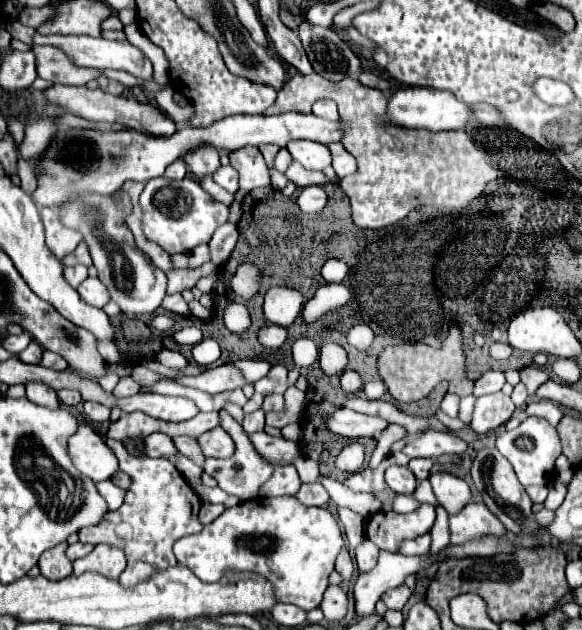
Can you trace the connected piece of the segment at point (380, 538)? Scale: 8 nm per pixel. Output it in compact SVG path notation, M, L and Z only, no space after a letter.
M421 504L421 508L411 514L395 514L389 510L379 510L367 520L365 536L377 548L397 554L399 544L403 540L427 534L433 522L435 522L435 508L431 504Z

